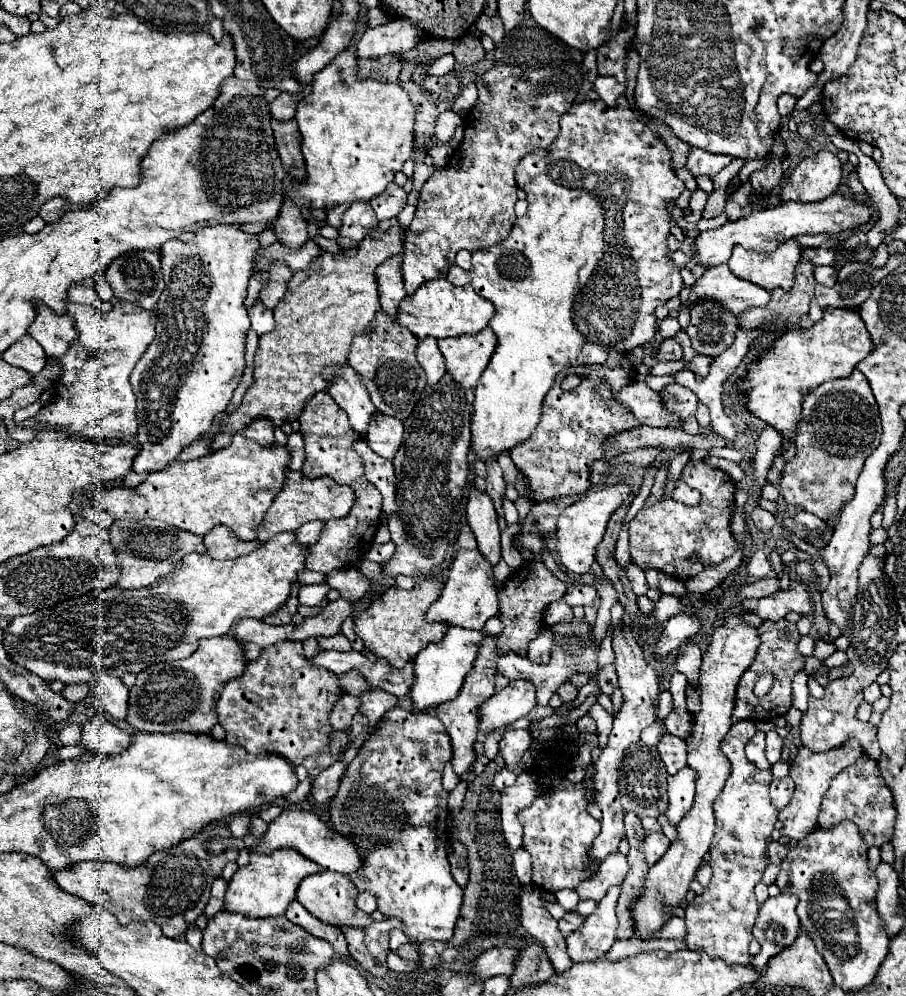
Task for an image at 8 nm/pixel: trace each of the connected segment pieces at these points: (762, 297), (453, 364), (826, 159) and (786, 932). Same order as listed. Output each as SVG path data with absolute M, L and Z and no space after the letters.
M719 264L709 268L691 288L687 304L699 304L703 300L711 300L721 308L727 308L735 316L751 306L765 306L771 300L771 292L747 282L739 280L731 274L727 264Z
M489 326L477 334L439 340L439 350L445 356L447 372L451 372L451 376L463 388L477 386L477 380L485 370L485 366L489 364L495 346L497 346L497 336Z
M821 150L797 164L783 182L779 198L783 202L819 202L837 192L841 184L841 162L835 154Z
M779 894L759 908L759 916L753 926L753 936L761 944L761 952L753 958L757 968L763 968L769 958L795 942L801 926L799 916L795 914L797 902L795 894Z

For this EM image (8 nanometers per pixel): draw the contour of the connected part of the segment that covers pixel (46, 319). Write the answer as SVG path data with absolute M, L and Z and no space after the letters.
M35 304L37 318L29 326L29 334L43 346L45 354L51 358L63 356L69 350L69 344L75 340L75 322L69 314L55 314L45 304Z

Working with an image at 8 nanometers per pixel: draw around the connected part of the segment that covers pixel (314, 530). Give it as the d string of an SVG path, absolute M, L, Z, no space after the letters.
M319 520L303 524L303 526L295 532L297 542L299 542L299 544L303 544L303 546L311 546L311 544L315 544L315 542L317 542L317 538L319 538L319 534L321 534L321 530L323 530L323 526L325 526L325 524L323 524L323 522L319 522Z

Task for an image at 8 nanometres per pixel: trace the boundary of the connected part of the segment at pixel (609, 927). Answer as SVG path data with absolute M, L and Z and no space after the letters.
M611 886L595 912L585 918L583 926L567 938L567 954L573 962L603 958L615 942L617 916L615 906L619 898L619 886Z

